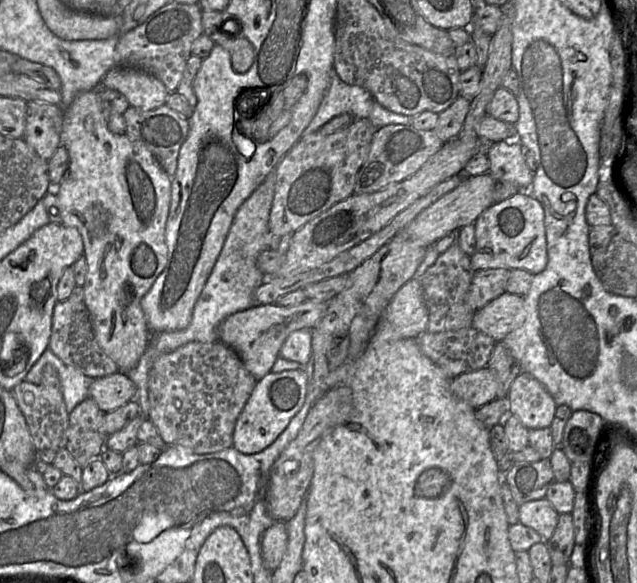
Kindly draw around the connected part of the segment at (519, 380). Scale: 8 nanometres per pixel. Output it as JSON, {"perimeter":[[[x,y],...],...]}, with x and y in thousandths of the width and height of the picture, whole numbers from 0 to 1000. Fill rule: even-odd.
{"perimeter":[[[818,638],[805,652],[794,684],[797,710],[810,714],[827,736],[863,732],[874,695],[832,640]]]}

